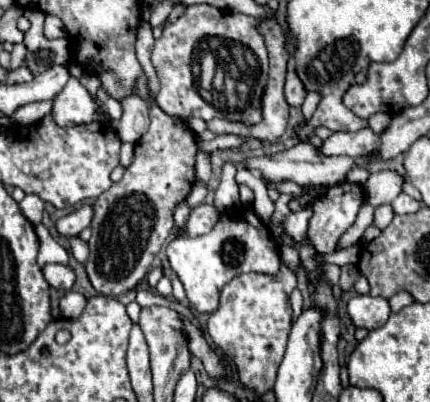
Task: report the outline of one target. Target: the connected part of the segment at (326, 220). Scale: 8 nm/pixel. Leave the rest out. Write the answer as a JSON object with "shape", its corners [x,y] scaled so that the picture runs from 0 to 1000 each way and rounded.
{"shape":[[[819,453],[772,463],[758,483],[730,493],[721,512],[726,542],[716,552],[721,607],[744,632],[772,632],[791,582],[819,562],[842,507],[847,468]]]}

